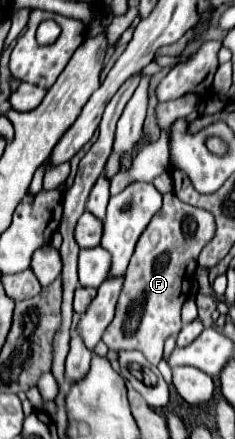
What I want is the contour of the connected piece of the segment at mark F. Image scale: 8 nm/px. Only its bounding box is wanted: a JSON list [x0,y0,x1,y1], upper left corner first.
[103,193,215,365]

